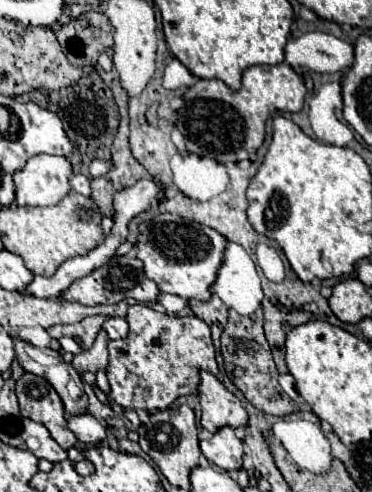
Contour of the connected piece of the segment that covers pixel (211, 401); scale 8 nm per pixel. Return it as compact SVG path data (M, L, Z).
M200 370L198 376L200 384L196 392L202 406L202 428L206 428L208 432L216 432L222 426L244 426L248 422L248 414L240 400L230 394L224 384L210 372Z

